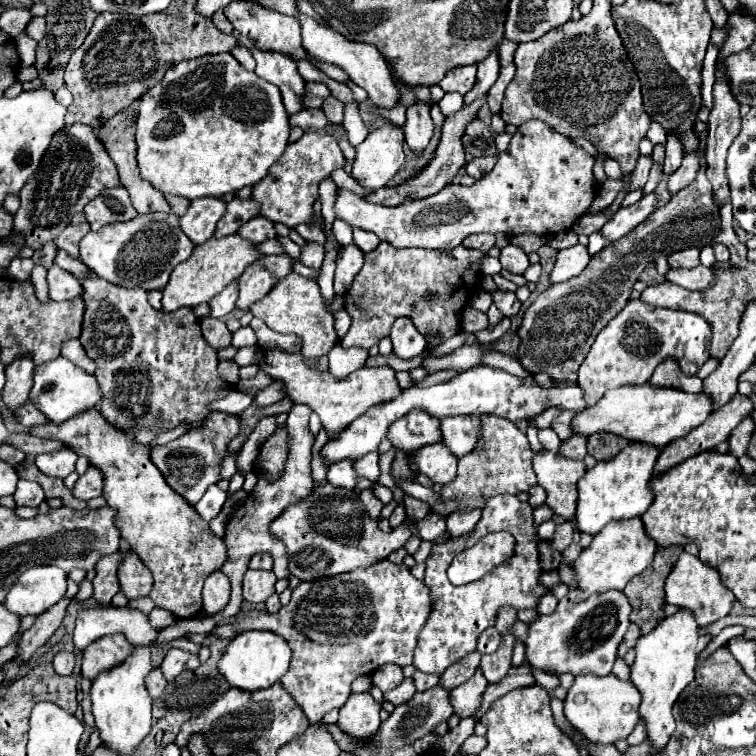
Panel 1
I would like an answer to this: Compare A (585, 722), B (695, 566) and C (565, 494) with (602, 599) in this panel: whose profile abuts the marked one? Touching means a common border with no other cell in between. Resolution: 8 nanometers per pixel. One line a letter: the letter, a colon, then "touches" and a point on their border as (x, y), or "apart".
A: touches (593, 673)
B: apart
C: apart

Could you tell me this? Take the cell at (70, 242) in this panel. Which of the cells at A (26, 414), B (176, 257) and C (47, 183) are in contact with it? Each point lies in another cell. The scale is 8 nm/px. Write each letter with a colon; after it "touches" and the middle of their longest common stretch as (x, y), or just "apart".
A: apart
B: touches (78, 244)
C: touches (63, 229)

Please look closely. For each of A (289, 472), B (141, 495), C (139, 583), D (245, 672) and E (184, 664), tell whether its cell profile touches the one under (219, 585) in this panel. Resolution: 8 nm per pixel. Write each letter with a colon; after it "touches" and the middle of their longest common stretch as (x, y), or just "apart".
A: touches (230, 593)
B: touches (203, 584)
C: apart
D: apart
E: apart

